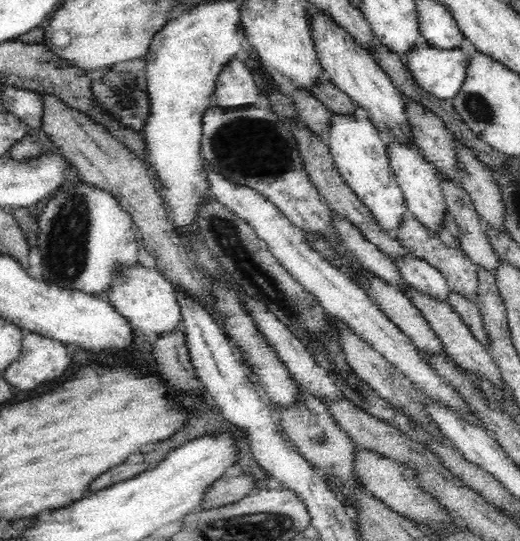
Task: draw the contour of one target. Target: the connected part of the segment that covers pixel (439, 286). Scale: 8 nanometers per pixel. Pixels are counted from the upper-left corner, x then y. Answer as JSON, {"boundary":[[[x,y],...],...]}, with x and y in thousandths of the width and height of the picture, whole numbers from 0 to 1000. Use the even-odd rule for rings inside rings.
{"boundary":[[[785,464],[752,475],[767,497],[779,521],[792,525],[806,536],[821,536],[823,543],[860,555],[865,532],[858,514],[825,484],[794,473]]]}

